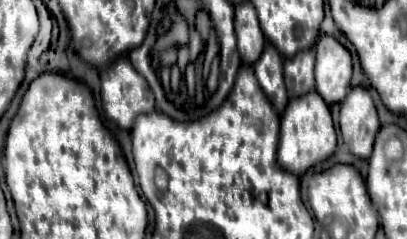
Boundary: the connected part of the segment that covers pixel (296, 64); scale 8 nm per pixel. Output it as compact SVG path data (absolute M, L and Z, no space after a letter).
M314 49L300 51L294 59L284 61L284 79L286 79L286 89L290 99L302 97L314 89Z

